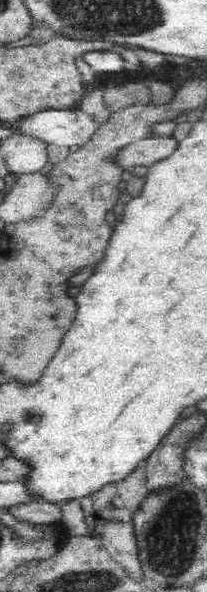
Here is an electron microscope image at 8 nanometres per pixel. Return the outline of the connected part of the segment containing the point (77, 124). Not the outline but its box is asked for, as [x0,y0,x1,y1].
[18,109,99,147]

